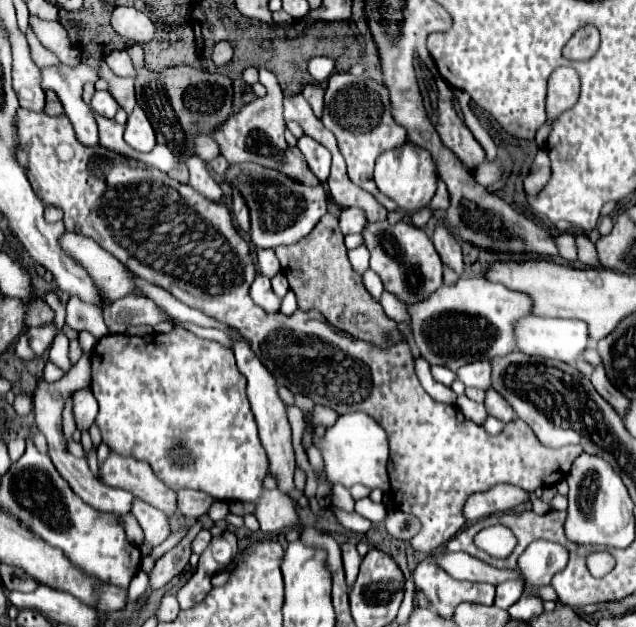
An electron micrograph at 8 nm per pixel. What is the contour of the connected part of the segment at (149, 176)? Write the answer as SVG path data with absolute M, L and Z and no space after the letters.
M18 109L16 111L16 135L18 135L18 163L24 167L24 173L34 189L34 193L44 201L44 205L54 205L54 207L60 207L64 209L64 225L68 231L76 231L76 233L82 233L82 235L88 235L92 237L98 245L102 245L102 249L106 249L108 253L112 253L118 261L122 261L132 273L136 273L140 279L148 281L148 283L154 283L162 289L166 289L168 293L172 293L178 301L194 307L194 309L200 309L202 313L222 321L222 323L228 323L232 327L236 327L244 337L246 341L250 341L250 347L252 351L258 355L258 359L264 363L264 367L274 375L274 379L288 387L292 393L302 393L306 397L310 397L314 403L318 405L324 405L324 407L330 407L334 409L338 415L344 415L344 413L352 413L352 411L364 411L368 413L370 417L374 417L374 421L386 431L388 435L388 441L390 441L390 461L388 461L388 477L390 477L390 487L392 487L392 497L394 497L394 503L399 510L407 513L412 513L416 515L420 521L422 521L422 529L420 533L412 539L412 549L420 555L430 555L434 549L446 545L464 525L466 525L466 517L462 513L464 509L464 503L470 495L474 493L480 493L480 491L488 491L490 487L498 485L498 483L510 483L510 485L516 485L516 487L522 487L524 491L534 491L538 487L548 487L548 485L554 485L558 481L562 481L574 459L582 453L582 447L580 445L566 445L562 449L550 449L550 447L544 447L534 431L530 429L528 423L524 423L522 419L516 419L512 423L508 423L502 433L498 435L488 435L484 431L484 427L480 425L474 425L470 421L466 421L462 417L462 413L454 407L454 405L446 405L446 403L438 403L434 401L420 385L416 373L414 373L414 357L410 353L410 347L406 341L400 341L388 349L380 349L378 345L374 343L368 343L368 341L362 341L362 339L354 339L352 335L348 335L346 331L340 331L336 327L332 327L324 317L322 313L318 311L296 311L294 315L286 317L282 313L266 313L264 309L260 309L252 297L250 297L250 283L236 283L236 225L234 225L234 219L232 219L232 213L230 209L224 205L224 203L216 203L216 201L210 201L206 199L204 195L196 193L192 187L184 187L182 183L170 179L166 173L160 173L158 169L142 163L142 161L136 161L136 159L130 159L126 155L120 155L120 153L114 153L106 147L100 147L100 145L94 145L94 147L86 147L82 143L78 143L78 139L74 137L74 129L72 129L72 123L66 115L58 115L58 117L50 117L46 113L34 113L34 111L28 111L28 109Z

